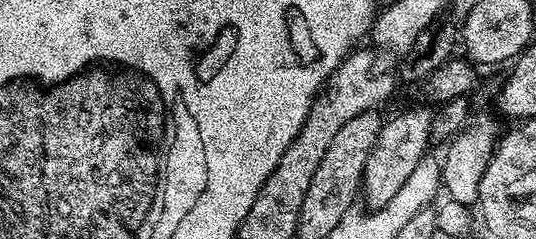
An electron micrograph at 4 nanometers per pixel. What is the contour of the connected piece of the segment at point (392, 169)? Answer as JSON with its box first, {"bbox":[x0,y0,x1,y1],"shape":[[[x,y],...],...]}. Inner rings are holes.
{"bbox":[361,109,433,207],"shape":[[[410,109],[407,113],[398,113],[391,121],[387,120],[382,126],[382,134],[376,139],[376,147],[368,155],[368,163],[364,167],[361,192],[366,197],[367,206],[377,207],[390,202],[396,191],[408,183],[408,175],[412,175],[416,163],[427,156],[431,148],[430,128],[432,127],[433,112],[426,109]]]}

